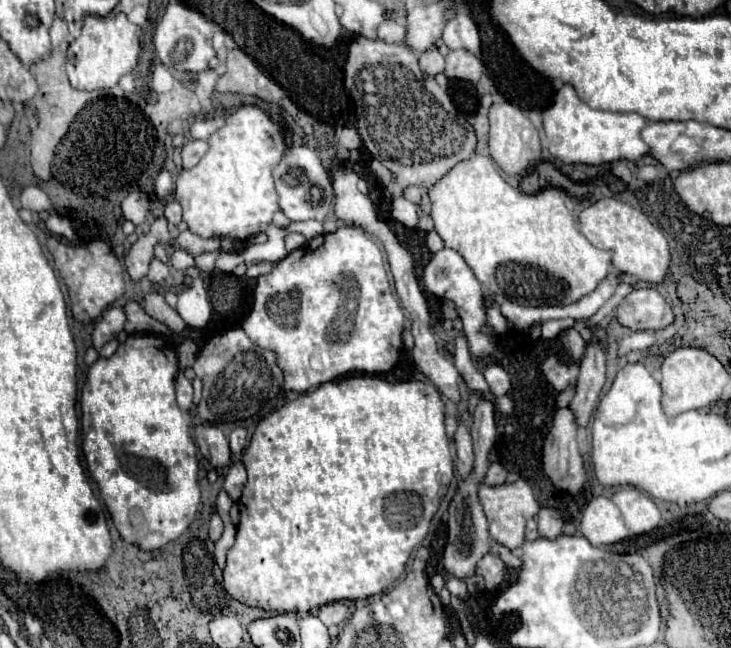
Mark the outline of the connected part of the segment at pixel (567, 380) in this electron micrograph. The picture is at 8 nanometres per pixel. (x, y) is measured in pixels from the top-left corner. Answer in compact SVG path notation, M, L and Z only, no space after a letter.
M556 356L547 357L541 364L541 370L548 384L553 386L555 392L563 392L577 384L580 366L577 362L563 364Z

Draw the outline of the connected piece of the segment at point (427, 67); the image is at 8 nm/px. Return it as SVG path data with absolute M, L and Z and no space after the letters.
M431 46L429 50L425 50L421 56L419 56L419 66L423 68L423 72L427 72L429 76L435 76L439 72L445 70L445 58L441 56L439 48L437 46Z

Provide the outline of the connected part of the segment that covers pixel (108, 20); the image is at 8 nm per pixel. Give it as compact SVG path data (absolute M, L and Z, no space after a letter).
M111 14L111 16L87 16L83 24L83 32L74 41L75 54L69 60L67 76L73 88L77 90L101 90L111 88L119 82L123 74L129 74L139 60L139 26L131 24L125 14Z

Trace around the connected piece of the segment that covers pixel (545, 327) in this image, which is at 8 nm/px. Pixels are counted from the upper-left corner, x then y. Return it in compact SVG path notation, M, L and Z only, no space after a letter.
M572 318L549 320L542 325L541 337L545 340L556 338L562 331L573 327L574 322Z

